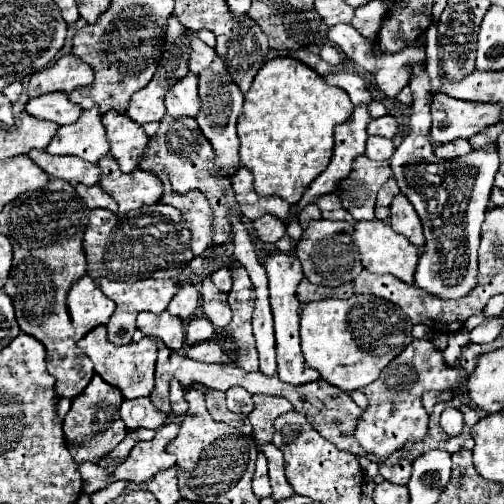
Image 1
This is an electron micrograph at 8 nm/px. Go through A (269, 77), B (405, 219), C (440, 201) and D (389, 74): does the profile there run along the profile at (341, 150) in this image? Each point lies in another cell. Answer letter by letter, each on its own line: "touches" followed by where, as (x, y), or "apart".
A: touches (329, 160)
B: apart
C: apart
D: apart

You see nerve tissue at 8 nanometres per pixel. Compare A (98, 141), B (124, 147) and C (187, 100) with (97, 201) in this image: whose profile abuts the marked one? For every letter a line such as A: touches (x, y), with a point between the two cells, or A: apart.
A: apart
B: apart
C: apart

